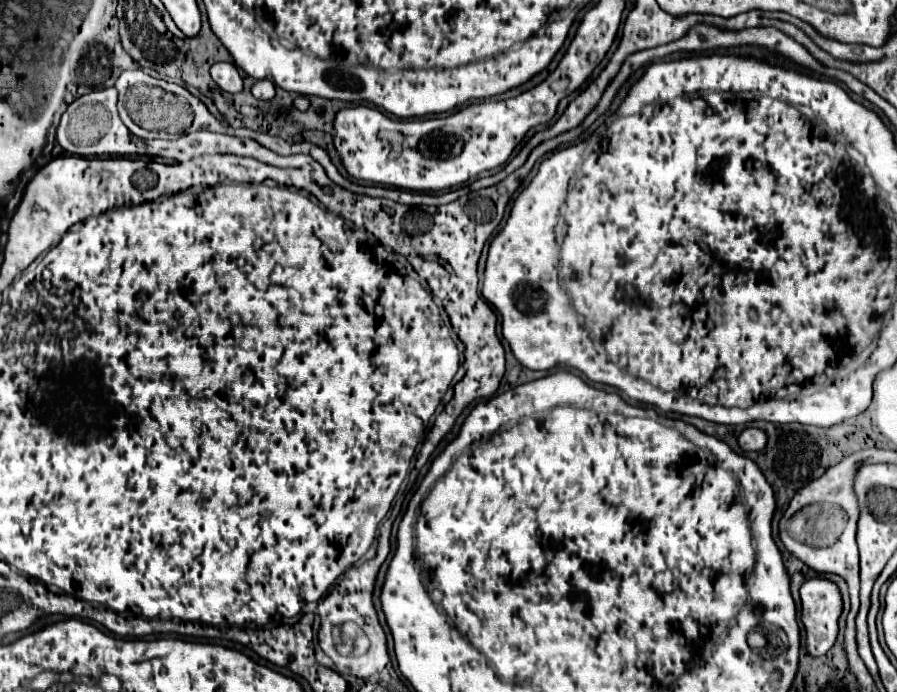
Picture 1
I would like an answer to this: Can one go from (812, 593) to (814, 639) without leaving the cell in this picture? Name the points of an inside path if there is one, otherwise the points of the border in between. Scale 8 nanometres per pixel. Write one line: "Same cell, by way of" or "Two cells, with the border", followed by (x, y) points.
Same cell, by way of (818, 616)

